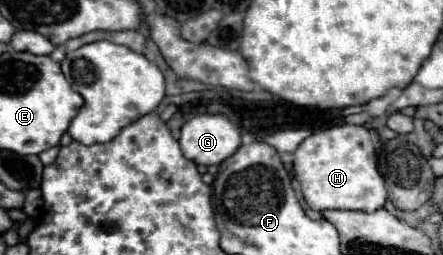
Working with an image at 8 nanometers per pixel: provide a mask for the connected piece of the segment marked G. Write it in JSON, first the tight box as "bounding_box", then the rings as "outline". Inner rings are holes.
{"bounding_box":[182,114,240,164],"outline":[[[202,114],[182,126],[182,154],[196,164],[222,164],[240,148],[240,132],[220,114]]]}

